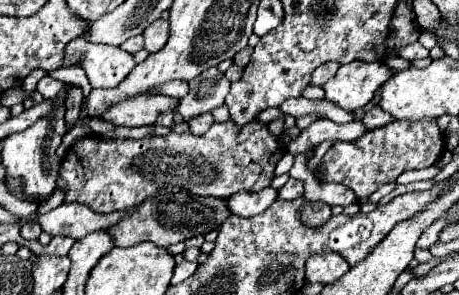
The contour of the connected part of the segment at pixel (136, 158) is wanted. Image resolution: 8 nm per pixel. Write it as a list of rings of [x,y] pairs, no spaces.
[[[233,121],[215,123],[205,135],[195,137],[187,133],[169,133],[167,137],[145,137],[145,139],[105,139],[99,135],[87,135],[73,143],[61,161],[57,171],[55,189],[65,191],[63,203],[79,201],[89,205],[97,213],[111,213],[117,209],[141,205],[147,197],[167,195],[167,193],[181,193],[189,191],[195,195],[213,195],[213,197],[231,197],[239,191],[261,191],[273,179],[273,171],[277,161],[283,157],[277,137],[271,137],[267,125],[249,123],[241,135],[237,135],[237,127]]]

